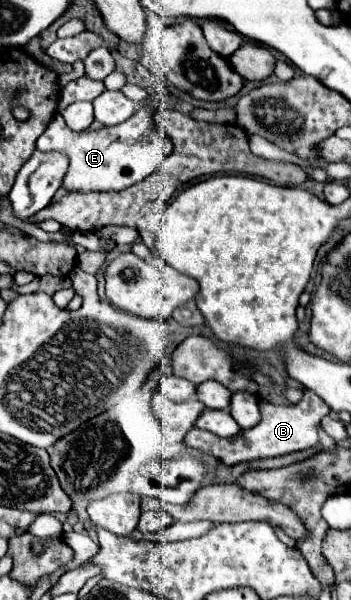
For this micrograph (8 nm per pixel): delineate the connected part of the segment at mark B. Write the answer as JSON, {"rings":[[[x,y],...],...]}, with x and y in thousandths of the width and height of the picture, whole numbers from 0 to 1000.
{"rings":[[[866,652],[866,665],[843,672],[843,678],[775,675],[775,672],[741,668],[741,688],[746,688],[746,702],[729,712],[684,718],[661,732],[632,732],[610,722],[553,712],[530,725],[524,742],[564,748],[581,758],[615,762],[644,778],[729,768],[729,765],[758,765],[758,762],[798,762],[838,752],[866,752],[906,742],[906,705],[940,688],[940,678],[895,652]]]}

